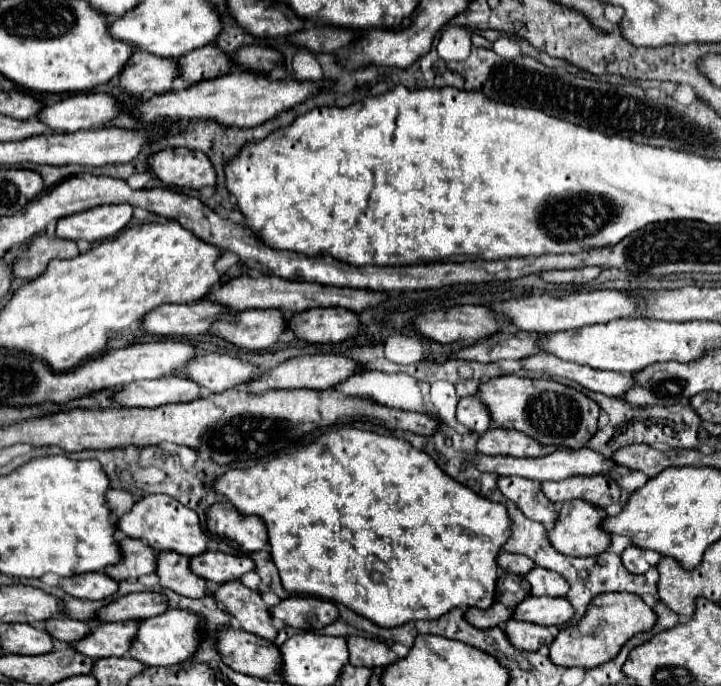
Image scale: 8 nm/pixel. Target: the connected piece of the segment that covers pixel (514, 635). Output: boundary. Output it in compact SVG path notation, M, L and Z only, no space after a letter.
M508 620L504 626L504 634L514 648L526 652L550 646L550 642L554 640L554 636L546 626L534 626L530 622L518 622L518 620Z

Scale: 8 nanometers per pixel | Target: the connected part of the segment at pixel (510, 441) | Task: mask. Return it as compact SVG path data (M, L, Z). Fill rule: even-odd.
M490 428L486 434L480 436L476 450L480 454L488 456L516 456L516 458L526 458L526 456L546 456L550 454L550 448L544 444L538 444L534 438L514 430L514 428Z

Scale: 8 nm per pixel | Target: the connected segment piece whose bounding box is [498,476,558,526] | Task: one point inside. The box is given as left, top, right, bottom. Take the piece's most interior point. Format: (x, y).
(526, 494)

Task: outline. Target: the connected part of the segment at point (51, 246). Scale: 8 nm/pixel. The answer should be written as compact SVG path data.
M40 234L30 242L28 250L16 260L14 274L24 280L34 280L46 270L50 260L74 258L78 254L80 252L76 242L64 240L64 238L48 238L46 234Z

